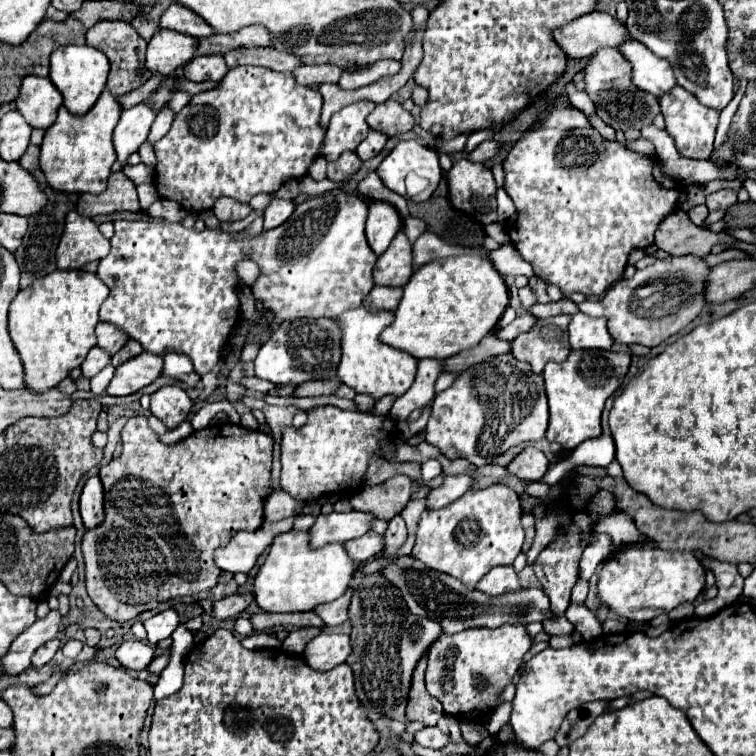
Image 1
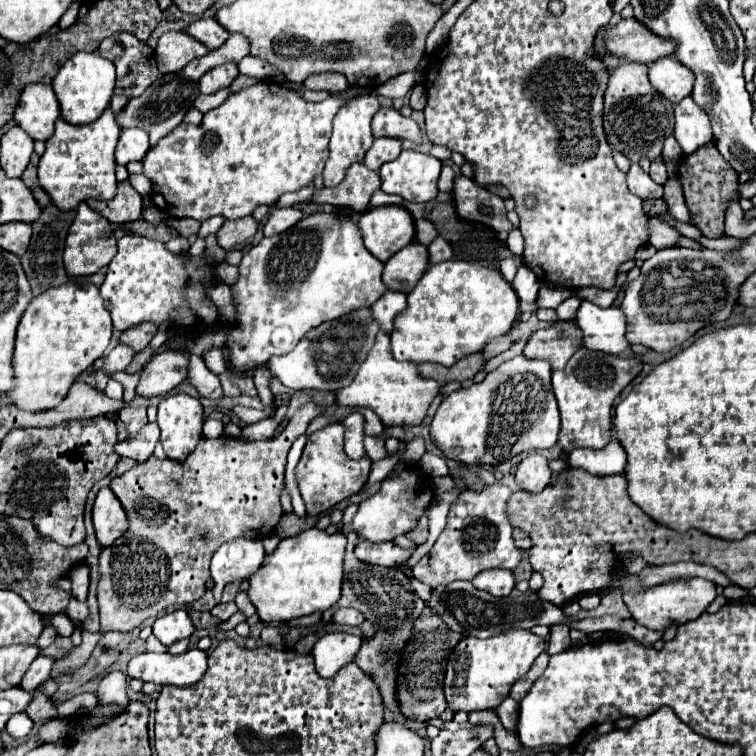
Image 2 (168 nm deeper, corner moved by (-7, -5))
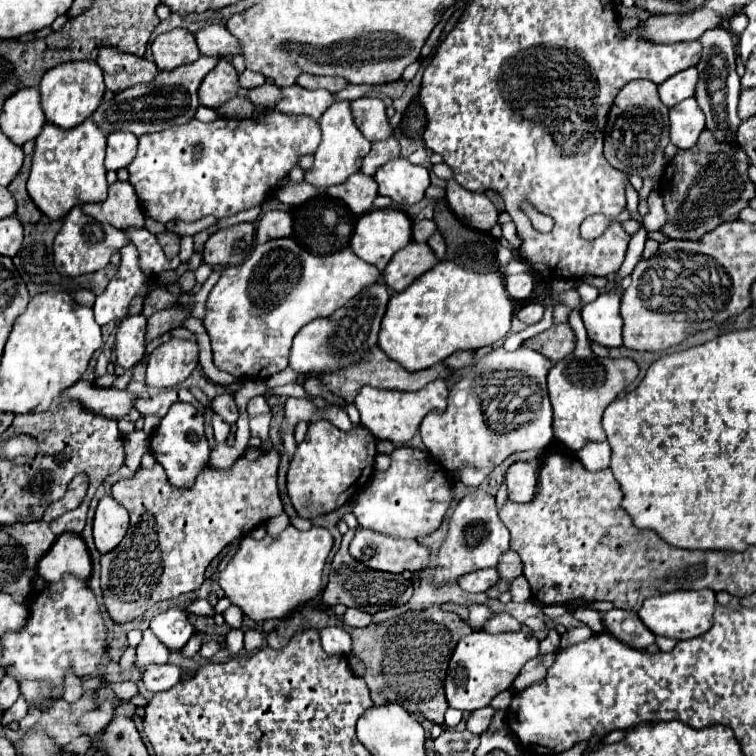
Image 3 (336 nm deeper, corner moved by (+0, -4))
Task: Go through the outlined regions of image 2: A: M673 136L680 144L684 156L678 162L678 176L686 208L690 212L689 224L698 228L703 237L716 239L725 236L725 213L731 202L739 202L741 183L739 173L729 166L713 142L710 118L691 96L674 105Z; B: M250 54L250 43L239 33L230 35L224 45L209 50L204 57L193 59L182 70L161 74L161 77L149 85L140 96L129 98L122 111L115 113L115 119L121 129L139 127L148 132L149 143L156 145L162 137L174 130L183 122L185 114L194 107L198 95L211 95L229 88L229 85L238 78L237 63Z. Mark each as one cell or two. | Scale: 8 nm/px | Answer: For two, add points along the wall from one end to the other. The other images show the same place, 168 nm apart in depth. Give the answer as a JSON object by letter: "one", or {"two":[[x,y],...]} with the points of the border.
{"A":{"two":[[712,142],[702,144],[694,152],[684,154]]},"B":{"two":[[236,63],[228,61],[208,70],[199,79],[198,87],[201,93]]}}

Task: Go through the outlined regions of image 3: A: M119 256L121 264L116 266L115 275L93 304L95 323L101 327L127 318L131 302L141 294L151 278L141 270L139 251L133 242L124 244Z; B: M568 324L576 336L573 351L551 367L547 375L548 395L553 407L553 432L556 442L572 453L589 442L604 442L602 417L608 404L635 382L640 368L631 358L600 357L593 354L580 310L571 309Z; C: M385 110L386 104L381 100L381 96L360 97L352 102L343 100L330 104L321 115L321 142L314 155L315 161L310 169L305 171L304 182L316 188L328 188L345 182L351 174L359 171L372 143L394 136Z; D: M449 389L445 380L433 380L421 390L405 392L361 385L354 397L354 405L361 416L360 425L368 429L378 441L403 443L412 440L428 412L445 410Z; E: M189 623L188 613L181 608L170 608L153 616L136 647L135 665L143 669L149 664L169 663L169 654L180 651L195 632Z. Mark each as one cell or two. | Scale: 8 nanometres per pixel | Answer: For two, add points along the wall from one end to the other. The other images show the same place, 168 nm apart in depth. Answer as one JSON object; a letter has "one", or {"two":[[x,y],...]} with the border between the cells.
{"A":"one","B":"one","C":{"two":[[352,102],[354,123],[362,135],[371,143]]},"D":"one","E":{"two":[[147,630],[152,632],[172,650]]}}

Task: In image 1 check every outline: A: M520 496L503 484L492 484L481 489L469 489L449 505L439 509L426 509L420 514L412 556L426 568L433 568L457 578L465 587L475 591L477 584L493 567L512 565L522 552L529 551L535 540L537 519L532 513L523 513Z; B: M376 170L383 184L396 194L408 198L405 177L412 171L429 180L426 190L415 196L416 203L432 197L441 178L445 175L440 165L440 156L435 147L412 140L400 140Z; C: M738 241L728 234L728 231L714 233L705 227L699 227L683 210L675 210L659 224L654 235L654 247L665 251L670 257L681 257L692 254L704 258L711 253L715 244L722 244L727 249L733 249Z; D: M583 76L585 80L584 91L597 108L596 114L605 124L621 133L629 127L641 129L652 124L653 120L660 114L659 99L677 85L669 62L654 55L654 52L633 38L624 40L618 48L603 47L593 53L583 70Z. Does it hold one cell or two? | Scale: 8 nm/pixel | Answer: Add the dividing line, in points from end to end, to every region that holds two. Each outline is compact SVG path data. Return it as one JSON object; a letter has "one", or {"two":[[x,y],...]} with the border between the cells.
{"A":{"two":[[523,513],[520,516],[520,524],[524,531],[524,538],[520,547],[521,551]]},"B":"one","C":"one","D":{"two":[[618,48],[618,51],[631,66],[630,80],[632,83],[658,99]]}}

